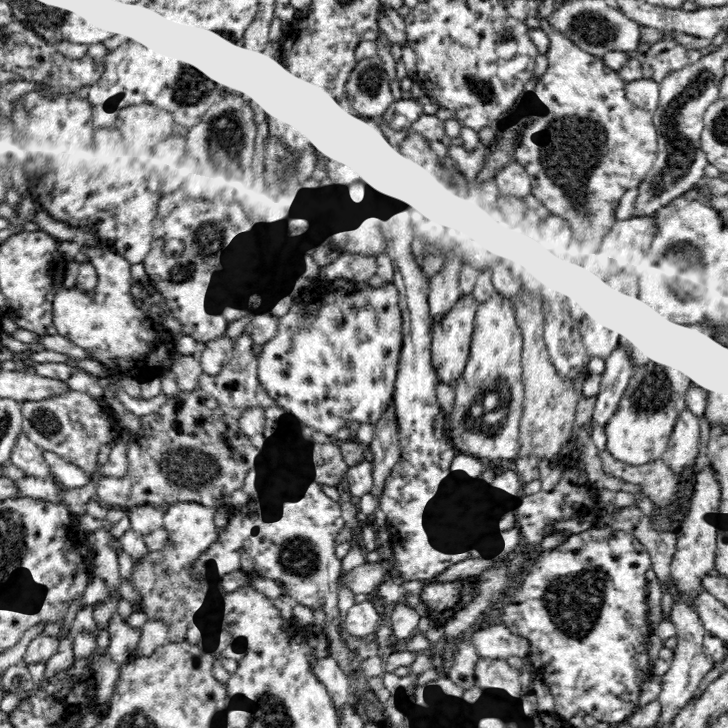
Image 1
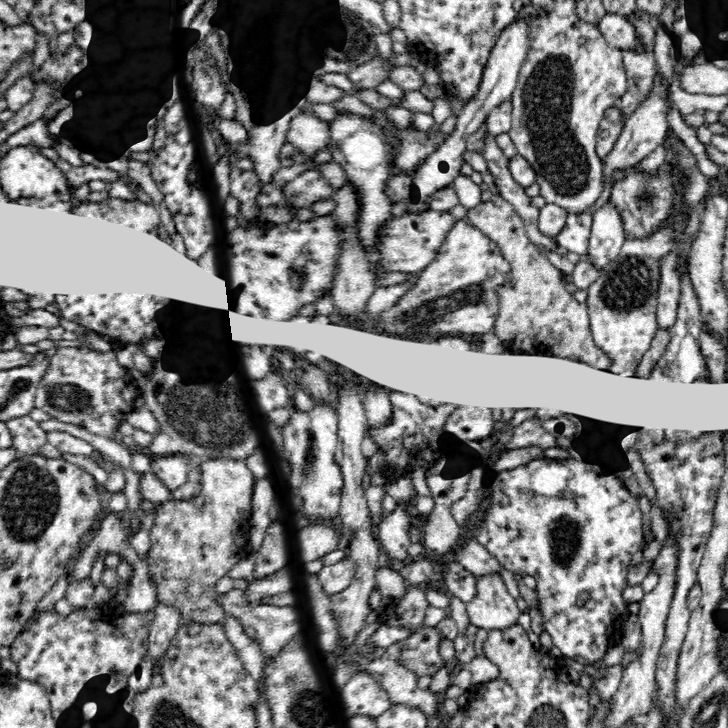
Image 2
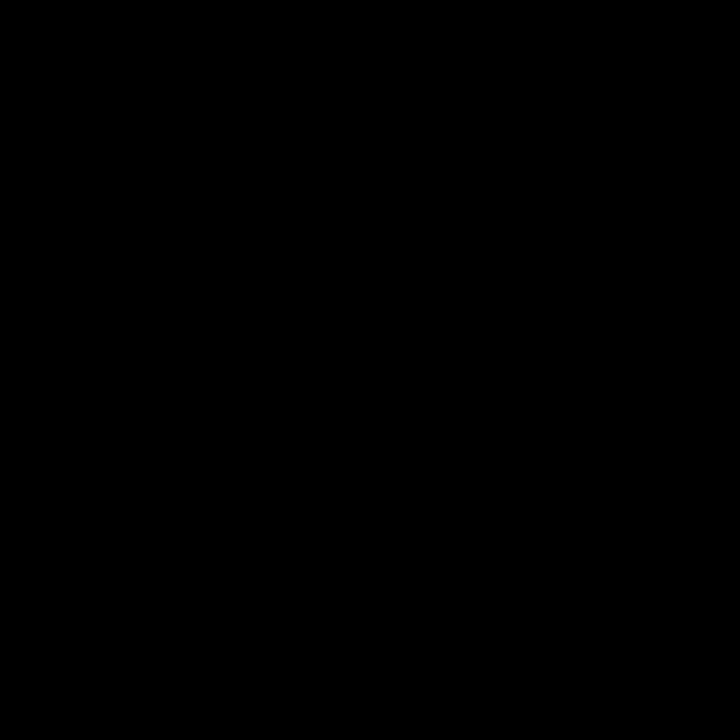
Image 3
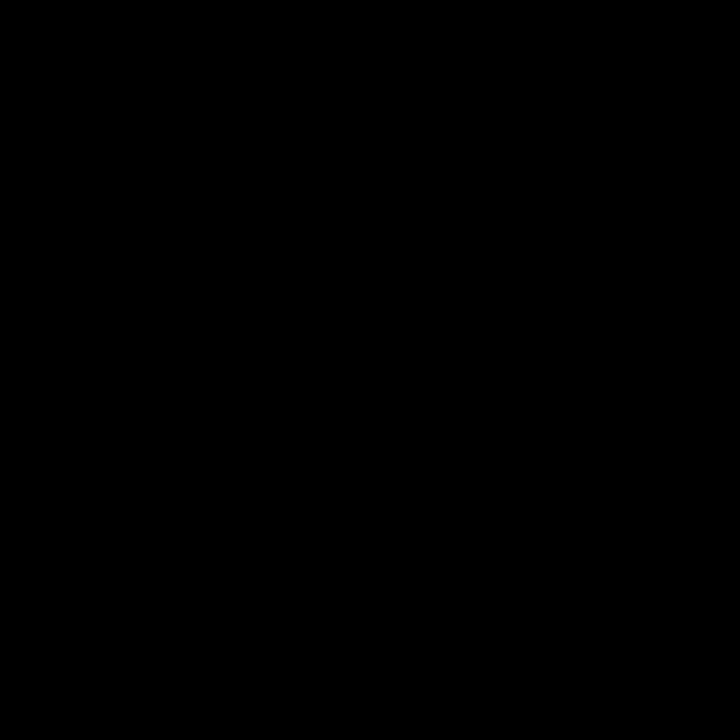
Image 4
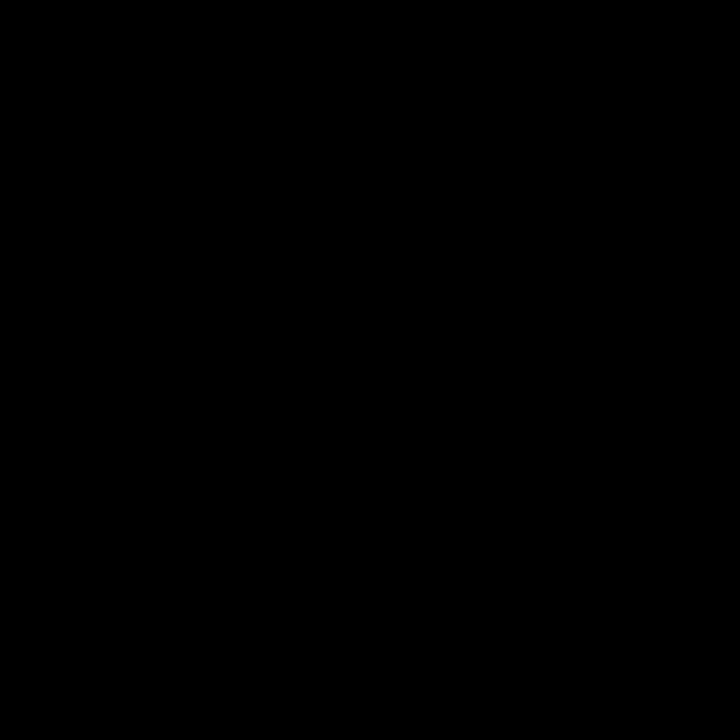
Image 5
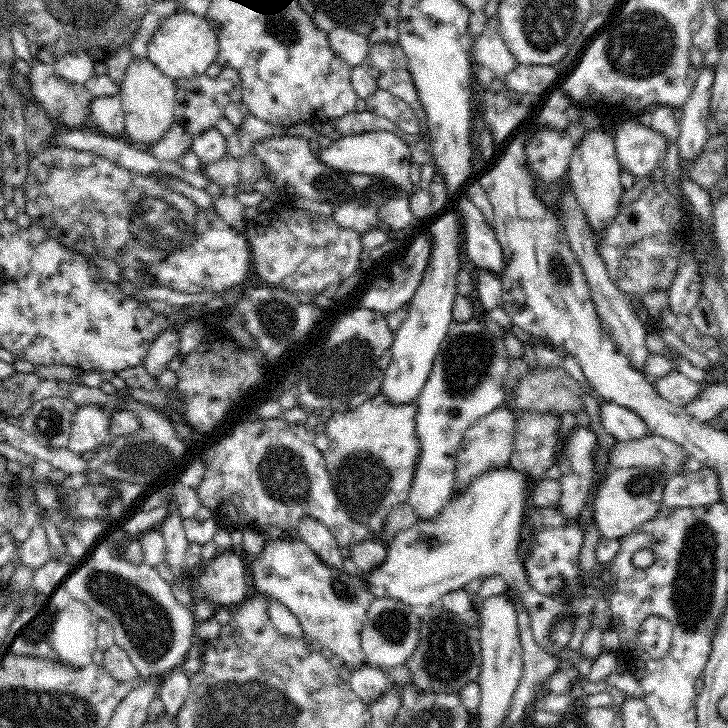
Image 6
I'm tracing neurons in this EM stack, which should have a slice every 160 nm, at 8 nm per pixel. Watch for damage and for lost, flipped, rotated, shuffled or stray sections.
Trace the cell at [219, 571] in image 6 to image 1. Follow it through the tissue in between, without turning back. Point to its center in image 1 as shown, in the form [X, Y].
[170, 592]

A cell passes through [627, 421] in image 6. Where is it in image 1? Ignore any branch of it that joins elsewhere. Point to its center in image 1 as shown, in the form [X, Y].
[601, 332]

